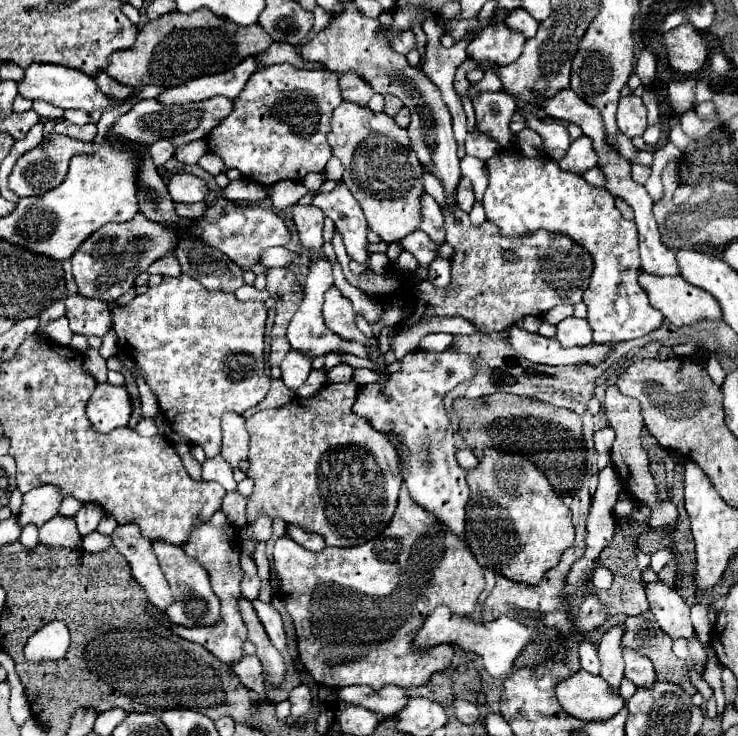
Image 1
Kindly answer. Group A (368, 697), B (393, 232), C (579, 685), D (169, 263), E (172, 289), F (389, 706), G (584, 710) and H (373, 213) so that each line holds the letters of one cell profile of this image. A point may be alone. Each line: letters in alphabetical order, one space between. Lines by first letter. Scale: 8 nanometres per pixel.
A F
B H
C G
D
E

